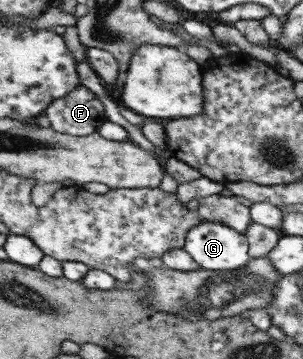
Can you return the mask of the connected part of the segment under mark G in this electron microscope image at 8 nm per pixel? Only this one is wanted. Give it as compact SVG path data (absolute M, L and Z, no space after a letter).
M201 221L185 233L183 250L205 270L230 271L250 258L245 235L218 222Z

